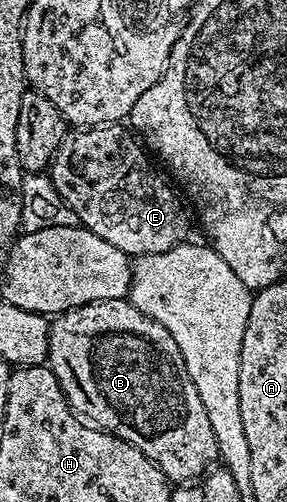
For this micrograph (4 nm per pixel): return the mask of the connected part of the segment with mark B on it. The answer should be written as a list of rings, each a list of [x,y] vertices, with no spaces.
[[[109,299],[99,303],[89,303],[57,316],[50,325],[48,366],[54,372],[56,381],[75,415],[89,421],[95,427],[109,431],[111,435],[120,437],[126,443],[131,443],[136,449],[140,449],[140,453],[144,453],[144,457],[152,460],[166,474],[166,478],[171,484],[185,485],[205,476],[211,466],[209,463],[218,459],[216,433],[212,433],[212,425],[208,425],[208,413],[204,413],[204,401],[200,401],[200,393],[196,393],[196,385],[192,385],[192,381],[188,377],[184,357],[180,357],[180,349],[177,347],[176,341],[172,341],[172,333],[168,333],[168,329],[164,329],[164,325],[152,321],[152,317],[140,313],[140,309],[133,307],[126,299]]]

